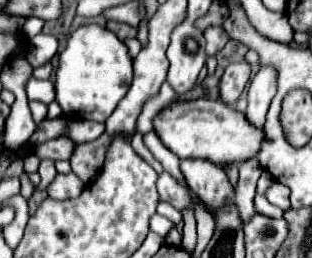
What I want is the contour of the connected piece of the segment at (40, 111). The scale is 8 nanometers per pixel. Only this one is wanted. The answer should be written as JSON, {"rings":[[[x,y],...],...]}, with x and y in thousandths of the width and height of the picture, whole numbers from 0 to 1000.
{"rings":[[[96,391],[93,415],[106,465],[119,484],[147,457],[154,411],[141,399],[131,399],[128,391]]]}

